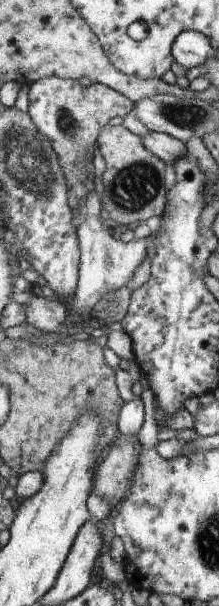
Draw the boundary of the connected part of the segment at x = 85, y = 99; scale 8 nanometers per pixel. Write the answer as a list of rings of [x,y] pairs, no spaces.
[[[56,75],[52,77],[44,76],[44,78],[30,84],[27,97],[27,113],[34,120],[34,124],[38,126],[38,132],[44,134],[52,142],[52,146],[62,163],[62,170],[66,174],[68,196],[71,196],[70,206],[77,212],[80,206],[80,199],[78,198],[88,196],[88,194],[94,192],[94,166],[92,160],[94,158],[94,148],[96,148],[96,143],[98,145],[102,129],[108,126],[108,122],[112,118],[116,118],[116,116],[124,117],[126,114],[130,114],[135,109],[135,103],[126,98],[126,95],[120,94],[120,92],[106,84],[91,83],[90,86],[86,87],[82,86],[78,79],[68,79]]]

